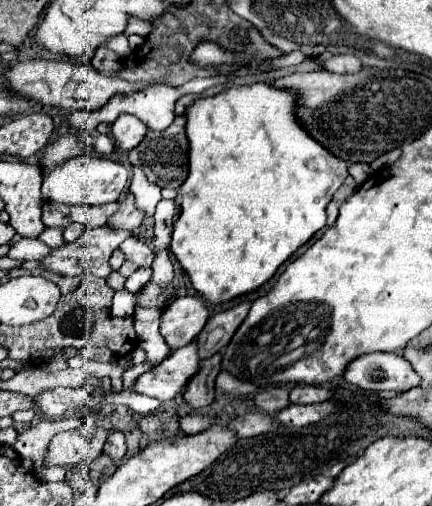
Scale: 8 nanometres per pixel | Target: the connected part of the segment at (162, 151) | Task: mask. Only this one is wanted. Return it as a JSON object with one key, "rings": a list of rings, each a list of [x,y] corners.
{"rings":[[[171,123],[161,133],[149,131],[145,139],[133,151],[129,151],[129,161],[133,167],[139,167],[151,183],[177,189],[187,177],[187,149],[189,147],[185,143],[185,123]]]}

